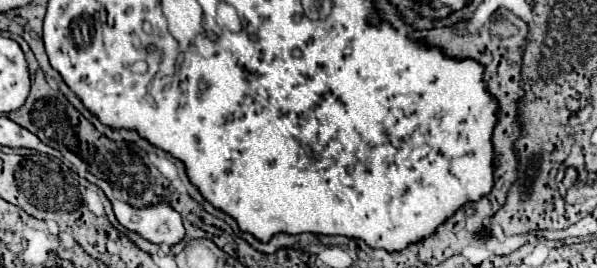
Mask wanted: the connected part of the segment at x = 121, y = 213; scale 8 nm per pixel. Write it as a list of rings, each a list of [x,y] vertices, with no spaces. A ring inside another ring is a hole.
[[[81,173],[81,177],[89,179],[91,183],[99,185],[105,191],[107,199],[113,205],[113,213],[117,221],[127,231],[133,231],[151,243],[167,245],[167,247],[173,247],[185,237],[181,215],[175,213],[169,205],[155,205],[151,209],[131,209],[129,205],[123,205],[123,201],[113,197],[113,191],[105,181],[99,181],[91,173]]]

